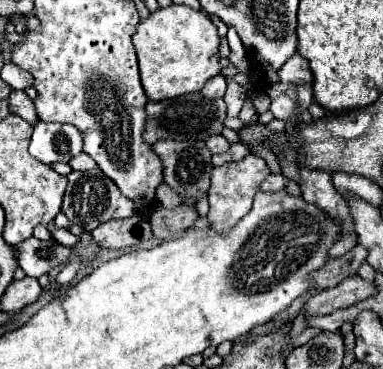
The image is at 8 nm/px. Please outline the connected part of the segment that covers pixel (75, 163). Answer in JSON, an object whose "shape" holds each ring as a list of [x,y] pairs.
{"shape":[[[84,152],[80,156],[76,156],[76,158],[72,158],[68,164],[72,166],[72,170],[92,170],[92,168],[96,168],[96,162]]]}

